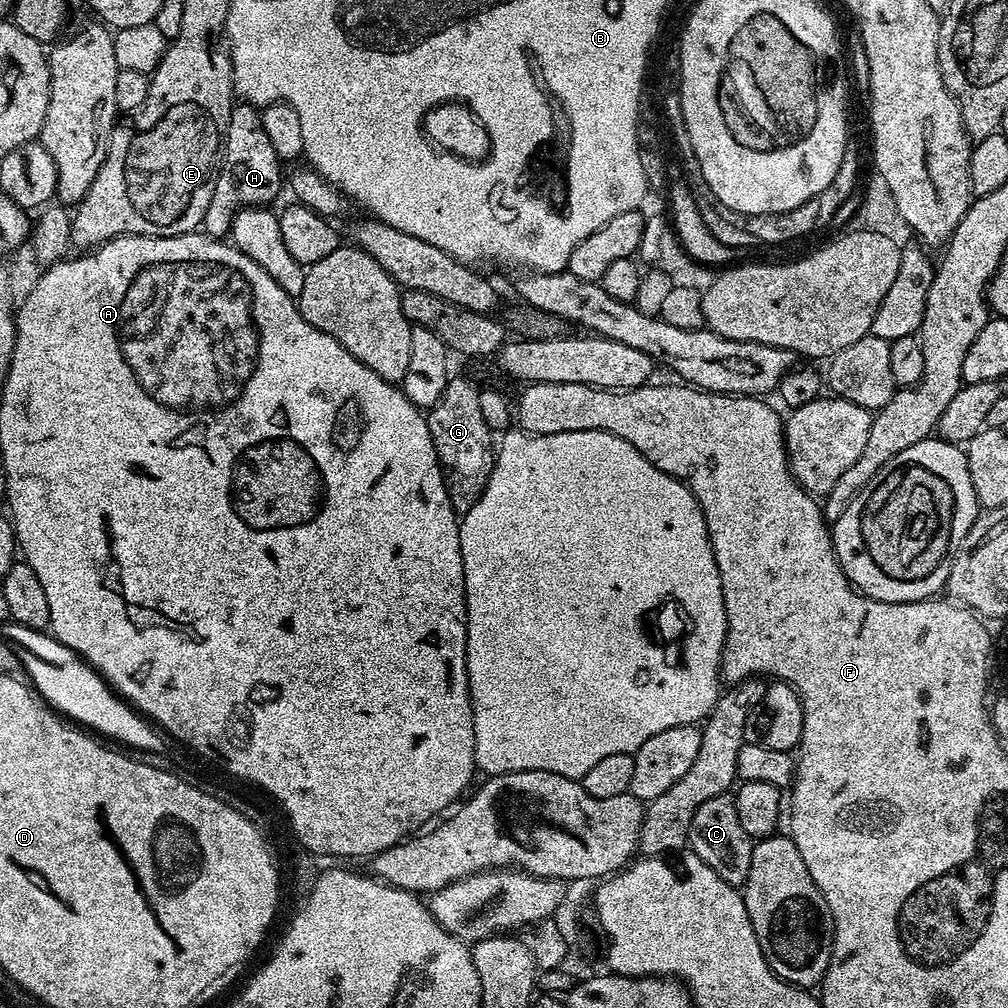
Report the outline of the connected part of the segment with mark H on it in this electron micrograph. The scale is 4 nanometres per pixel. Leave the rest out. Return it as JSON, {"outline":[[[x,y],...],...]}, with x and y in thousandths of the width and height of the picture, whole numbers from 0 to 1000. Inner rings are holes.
{"outline":[[[235,102],[228,113],[228,121],[220,131],[218,176],[214,178],[212,192],[208,196],[208,204],[202,213],[201,229],[207,234],[225,235],[230,228],[230,217],[234,215],[234,211],[239,206],[269,203],[269,198],[278,190],[278,167],[280,167],[280,160],[276,157],[276,153],[272,153],[272,145],[268,142],[268,136],[264,134],[264,129],[260,126],[257,110],[251,104]]]}

